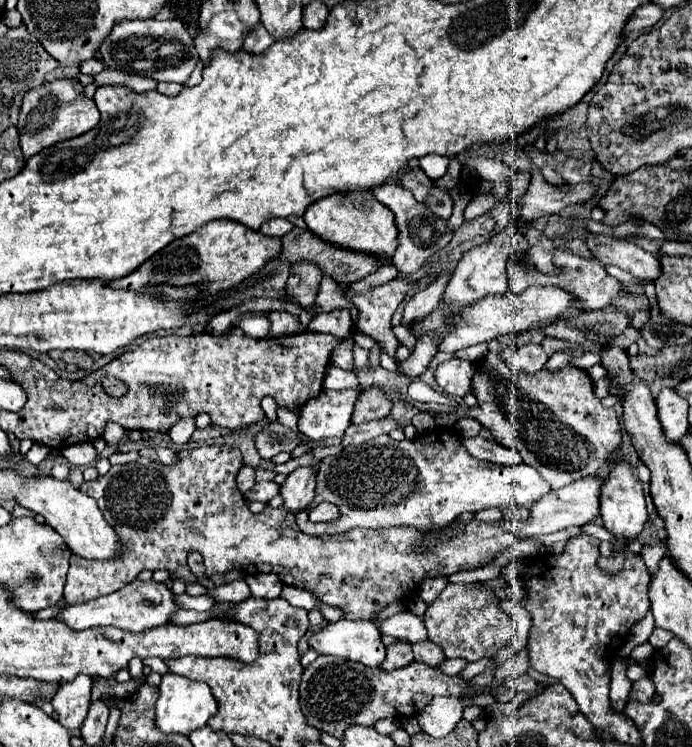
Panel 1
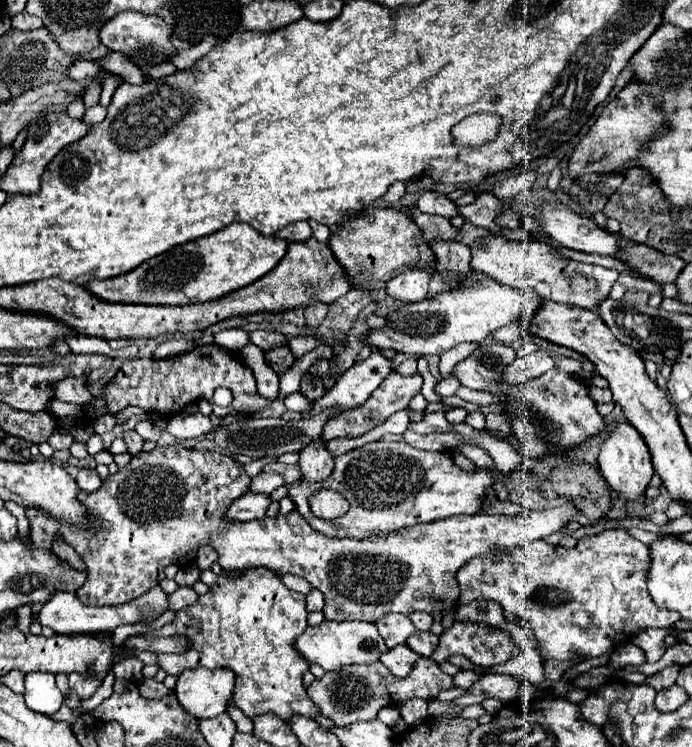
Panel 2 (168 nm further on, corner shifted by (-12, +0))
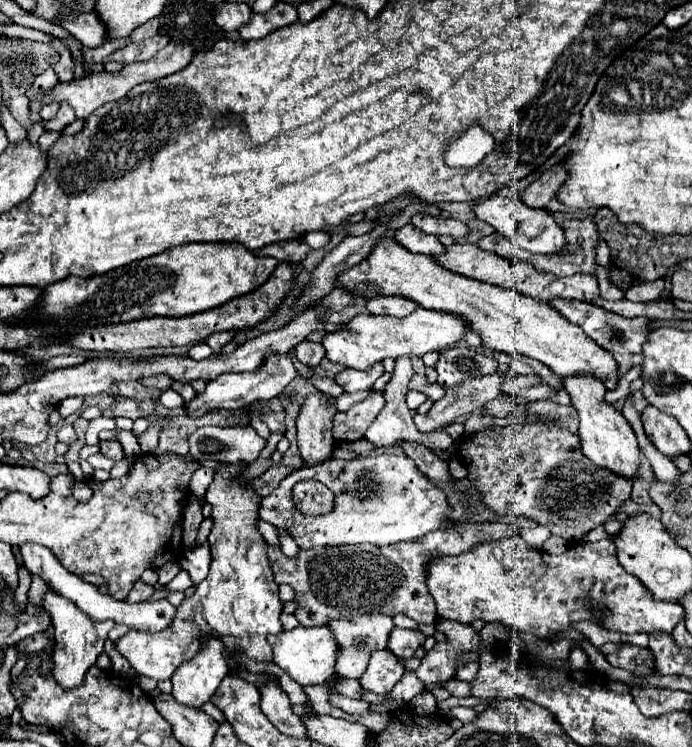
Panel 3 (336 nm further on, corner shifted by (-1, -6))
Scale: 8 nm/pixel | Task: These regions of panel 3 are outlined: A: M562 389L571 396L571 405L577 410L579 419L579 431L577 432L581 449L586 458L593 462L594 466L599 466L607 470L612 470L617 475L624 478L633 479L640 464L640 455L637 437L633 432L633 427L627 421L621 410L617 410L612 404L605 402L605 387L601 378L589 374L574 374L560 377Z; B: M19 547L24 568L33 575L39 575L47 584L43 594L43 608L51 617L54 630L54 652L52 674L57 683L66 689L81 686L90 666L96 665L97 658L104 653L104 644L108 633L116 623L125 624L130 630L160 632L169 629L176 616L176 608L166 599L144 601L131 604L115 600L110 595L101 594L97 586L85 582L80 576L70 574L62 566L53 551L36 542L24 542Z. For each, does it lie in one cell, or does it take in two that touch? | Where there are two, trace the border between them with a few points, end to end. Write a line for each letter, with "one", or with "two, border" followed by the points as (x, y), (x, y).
A: one
B: two, border (47, 587), (68, 597), (92, 619), (101, 621), (110, 618), (116, 622)

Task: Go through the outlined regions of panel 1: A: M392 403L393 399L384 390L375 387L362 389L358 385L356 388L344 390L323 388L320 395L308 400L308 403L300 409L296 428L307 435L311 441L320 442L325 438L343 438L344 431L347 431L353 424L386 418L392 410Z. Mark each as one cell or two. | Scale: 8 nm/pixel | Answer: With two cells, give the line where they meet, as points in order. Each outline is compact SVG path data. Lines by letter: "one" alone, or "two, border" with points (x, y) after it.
A: two, border (362, 389), (353, 404), (351, 424)

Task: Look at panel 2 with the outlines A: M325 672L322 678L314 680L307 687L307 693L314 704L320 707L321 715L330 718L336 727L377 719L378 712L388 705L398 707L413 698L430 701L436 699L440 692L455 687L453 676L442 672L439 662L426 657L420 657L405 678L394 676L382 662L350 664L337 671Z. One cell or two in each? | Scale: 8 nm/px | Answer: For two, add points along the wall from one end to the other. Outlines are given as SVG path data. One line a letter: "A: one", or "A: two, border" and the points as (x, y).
A: one

